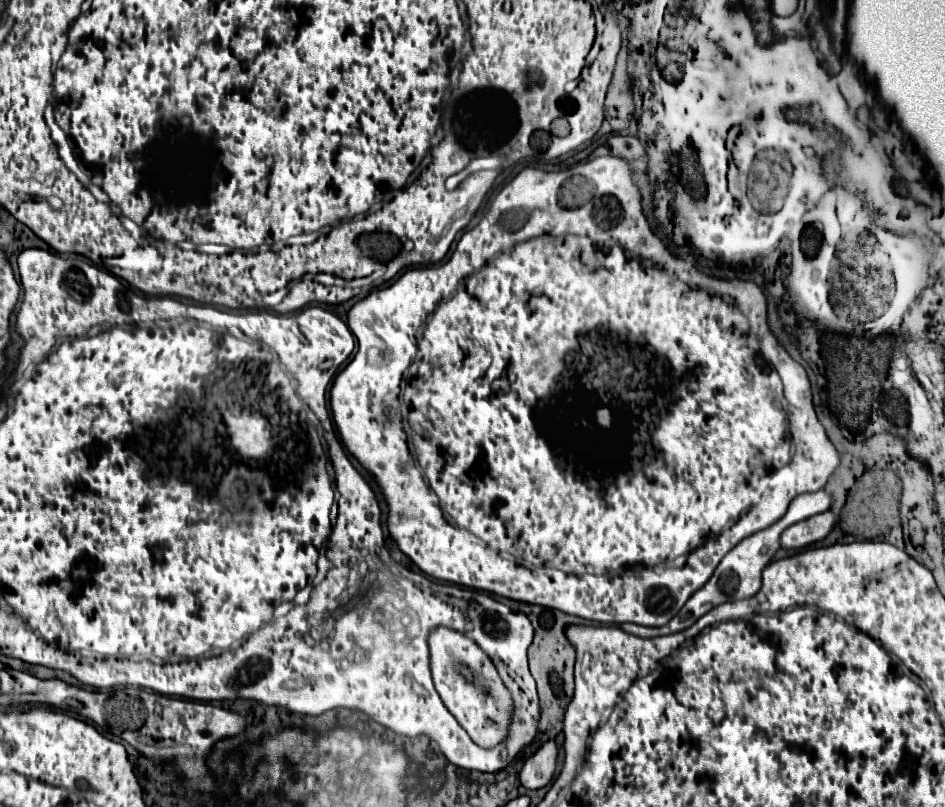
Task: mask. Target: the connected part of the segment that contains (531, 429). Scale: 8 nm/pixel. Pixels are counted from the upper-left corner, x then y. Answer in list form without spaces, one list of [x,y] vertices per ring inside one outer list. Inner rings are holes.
[[[604,144],[594,150],[586,160],[574,164],[574,166],[560,168],[558,172],[546,173],[546,171],[540,171],[540,169],[524,169],[524,171],[520,171],[520,173],[518,173],[508,185],[504,185],[504,189],[496,195],[496,199],[492,201],[488,213],[482,217],[482,221],[480,221],[474,229],[470,229],[470,231],[466,231],[466,233],[462,235],[462,239],[458,241],[456,251],[452,253],[452,257],[450,257],[446,263],[436,265],[436,267],[410,269],[410,271],[406,271],[396,283],[392,283],[390,287],[372,291],[368,297],[364,297],[362,301],[358,301],[358,303],[350,309],[350,313],[348,313],[348,327],[350,327],[350,331],[354,333],[354,337],[358,339],[358,353],[356,353],[354,359],[348,363],[348,367],[346,367],[344,371],[340,371],[338,377],[334,379],[334,385],[332,385],[332,391],[330,391],[330,407],[332,407],[334,421],[336,421],[336,425],[338,425],[338,431],[340,431],[340,435],[342,435],[342,441],[346,443],[348,451],[376,477],[378,485],[382,487],[384,495],[388,497],[388,507],[390,507],[388,529],[390,529],[390,535],[392,535],[394,541],[398,543],[400,551],[406,553],[426,575],[430,575],[430,577],[434,577],[434,579],[440,579],[440,581],[464,585],[464,587],[472,587],[472,589],[478,589],[478,591],[496,593],[496,595],[502,595],[502,597],[506,597],[506,599],[514,599],[514,601],[524,601],[524,603],[534,603],[534,605],[558,609],[558,611],[562,611],[562,613],[576,615],[576,617],[590,619],[590,621],[598,621],[598,623],[606,623],[606,625],[636,623],[636,625],[646,625],[646,627],[662,627],[662,625],[666,625],[666,623],[684,607],[684,603],[688,601],[688,597],[690,597],[694,591],[698,591],[698,589],[712,577],[712,573],[714,573],[714,569],[718,567],[720,559],[722,559],[732,547],[736,547],[744,537],[750,537],[750,535],[754,535],[754,533],[758,533],[758,531],[762,531],[762,529],[772,527],[776,521],[780,521],[782,515],[786,513],[790,501],[792,501],[796,495],[800,495],[800,493],[812,493],[812,491],[818,491],[818,489],[822,489],[822,487],[826,485],[826,479],[834,473],[834,469],[838,467],[840,459],[838,459],[838,455],[836,455],[834,445],[830,443],[830,439],[826,437],[822,425],[820,425],[818,419],[816,419],[816,413],[814,413],[814,407],[812,407],[812,399],[810,399],[810,381],[808,381],[806,371],[804,371],[804,369],[778,345],[778,341],[770,335],[770,329],[768,329],[768,325],[766,325],[767,300],[762,289],[751,281],[740,279],[734,279],[732,281],[723,280],[723,293],[736,293],[737,303],[740,303],[740,309],[744,309],[744,315],[748,317],[748,319],[746,319],[746,317],[742,315],[742,311],[740,311],[734,303],[728,303],[728,305],[726,305],[726,301],[722,301],[722,299],[710,297],[708,293],[704,293],[704,291],[700,291],[700,289],[692,289],[692,287],[696,285],[696,287],[704,287],[704,289],[714,289],[713,293],[722,293],[722,287],[716,279],[706,277],[706,275],[702,275],[696,267],[690,267],[690,265],[682,263],[684,258],[685,257],[679,258],[675,256],[669,250],[665,241],[659,239],[653,231],[650,231],[648,221],[646,221],[646,217],[642,215],[640,193],[638,193],[638,189],[636,189],[636,185],[634,185],[634,179],[632,179],[632,175],[630,175],[630,165],[628,165],[624,159],[620,159],[620,157],[608,155],[606,144]],[[578,229],[594,229],[594,231],[584,233],[584,235],[590,235],[592,239],[590,239],[590,237],[584,237],[584,235],[570,235],[570,233],[580,233]],[[644,259],[652,261],[656,267],[654,267],[654,265],[646,265]],[[432,303],[438,303],[438,307],[436,307],[436,311],[434,311],[434,317],[432,317],[432,321],[428,321],[426,331],[424,331],[424,324],[416,335],[416,339],[418,339],[424,332],[422,343],[418,341],[418,355],[408,355],[408,353],[406,353],[406,323],[404,323],[404,321],[412,321],[414,317],[420,317],[422,305],[432,305]],[[748,321],[750,321],[752,333],[758,335],[760,347],[758,347],[756,337],[752,337],[752,333],[750,333],[750,329],[748,329]],[[372,347],[380,349],[382,353],[396,353],[396,357],[394,357],[394,361],[390,363],[390,369],[388,369],[388,371],[382,371],[382,363],[380,363],[380,365],[368,363],[368,349],[372,349]],[[760,351],[762,351],[762,355],[764,355],[770,363],[776,363],[776,365],[778,365],[778,363],[788,363],[788,385],[790,385],[790,387],[784,391],[784,395],[780,385],[780,377],[776,379],[776,371],[772,369],[772,365],[768,365],[768,361],[764,361],[764,357],[760,357]],[[402,395],[404,395],[404,401],[410,405],[408,421],[412,419],[412,435],[414,435],[414,445],[416,445],[416,459],[418,459],[418,463],[420,463],[424,475],[428,477],[428,486],[424,482],[419,467],[415,466],[415,462],[411,458],[407,436],[403,431],[401,420],[397,413],[397,409],[402,401]],[[784,397],[788,399],[788,427],[790,427],[790,431],[796,431],[796,435],[792,435],[792,437],[794,437],[794,447],[796,447],[796,451],[794,451],[790,463],[788,463],[788,457],[790,457],[790,443],[789,439],[785,438],[788,427],[786,427],[786,401],[784,401]],[[400,462],[406,465],[403,470],[400,470]],[[680,555],[686,555],[686,563],[684,563],[682,567],[676,567],[676,565],[674,565],[674,559],[680,557]]]

